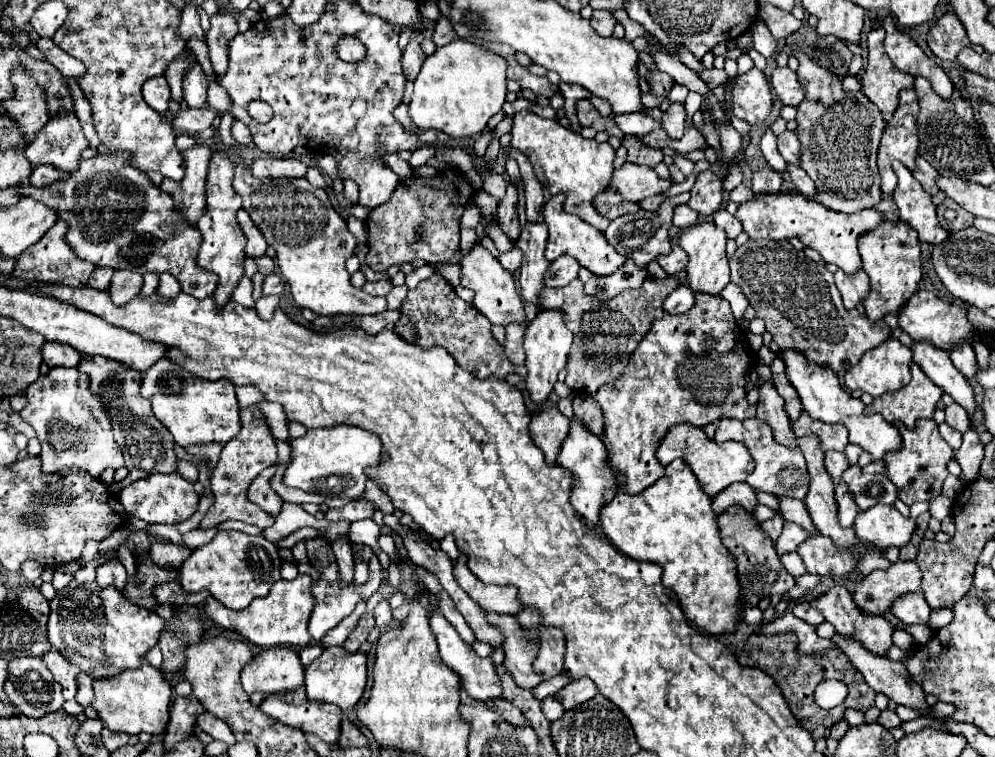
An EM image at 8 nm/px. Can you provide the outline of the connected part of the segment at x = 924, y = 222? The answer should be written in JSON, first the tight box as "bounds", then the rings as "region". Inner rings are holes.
{"bounds":[893,163,949,245],"region":[[[893,163],[893,171],[899,179],[893,191],[893,199],[899,207],[899,217],[919,233],[919,241],[925,241],[931,245],[945,241],[949,233],[937,223],[931,195],[917,183],[917,179],[903,163]]]}

